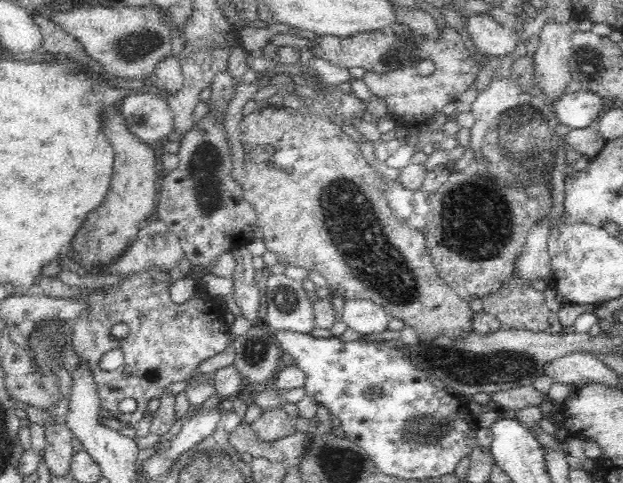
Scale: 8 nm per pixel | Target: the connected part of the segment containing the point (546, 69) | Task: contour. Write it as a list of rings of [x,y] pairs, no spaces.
[[[548,20],[548,22],[545,23],[545,26],[543,26],[543,28],[541,29],[541,33],[539,34],[539,49],[534,54],[535,83],[537,83],[539,93],[542,93],[543,96],[547,96],[547,98],[551,100],[549,109],[557,100],[559,100],[561,96],[565,95],[565,92],[567,92],[567,85],[569,84],[569,82],[572,81],[571,70],[568,66],[568,62],[572,54],[570,33],[571,32],[566,25],[557,23],[553,20]]]

